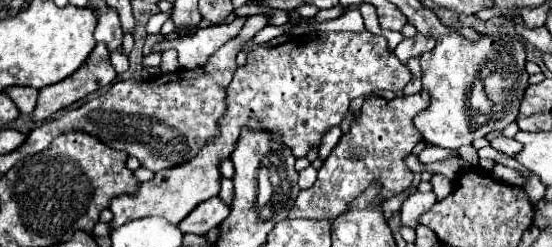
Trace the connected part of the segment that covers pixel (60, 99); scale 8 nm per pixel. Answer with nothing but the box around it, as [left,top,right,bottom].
[32,43,116,123]

